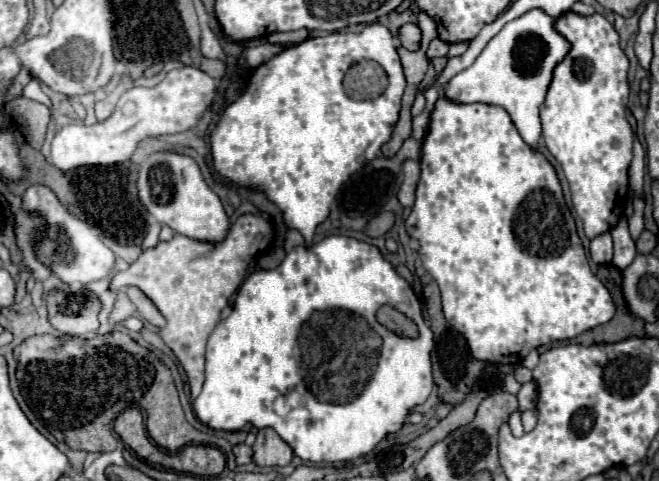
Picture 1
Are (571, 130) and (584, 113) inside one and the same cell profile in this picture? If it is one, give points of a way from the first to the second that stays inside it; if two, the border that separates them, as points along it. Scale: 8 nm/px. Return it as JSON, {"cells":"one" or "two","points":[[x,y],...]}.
{"cells":"one","points":[[578,122]]}

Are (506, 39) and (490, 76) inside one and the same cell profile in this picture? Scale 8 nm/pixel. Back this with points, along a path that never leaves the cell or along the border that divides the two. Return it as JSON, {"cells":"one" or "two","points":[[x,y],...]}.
{"cells":"one","points":[[503,60]]}

